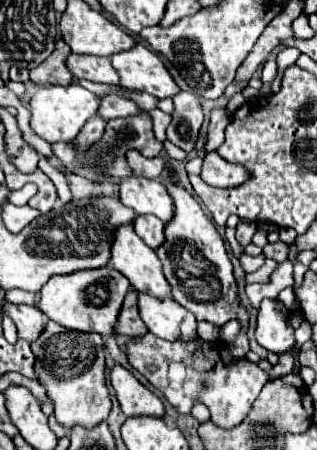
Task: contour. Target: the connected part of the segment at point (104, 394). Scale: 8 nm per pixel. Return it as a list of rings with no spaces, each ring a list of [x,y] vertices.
[[[46,324],[44,332],[30,346],[36,356],[36,378],[44,384],[46,396],[54,404],[54,416],[66,434],[76,426],[90,430],[108,418],[110,398],[104,382],[104,342],[100,334],[64,330],[58,324]]]

